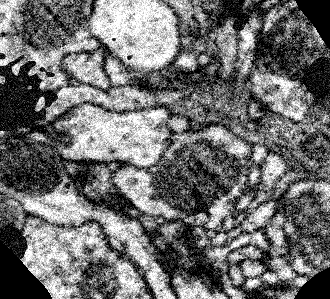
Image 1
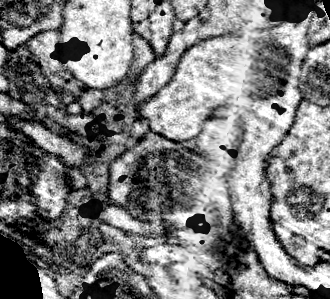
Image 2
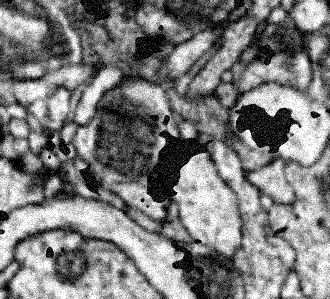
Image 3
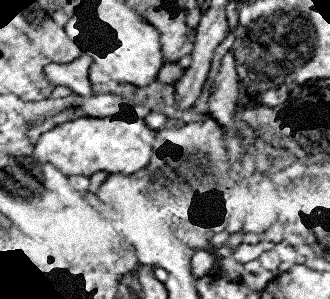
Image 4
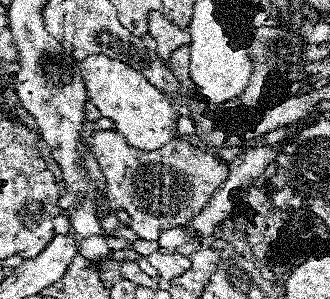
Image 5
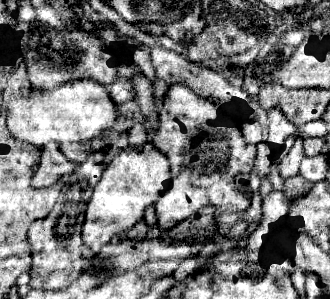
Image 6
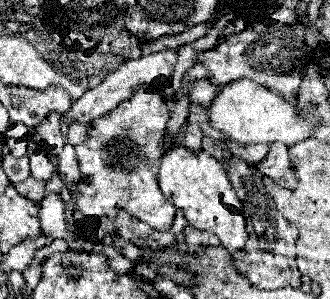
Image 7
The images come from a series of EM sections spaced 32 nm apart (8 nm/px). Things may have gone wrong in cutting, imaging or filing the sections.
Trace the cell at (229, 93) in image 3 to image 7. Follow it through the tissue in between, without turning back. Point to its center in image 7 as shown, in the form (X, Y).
(202, 92)

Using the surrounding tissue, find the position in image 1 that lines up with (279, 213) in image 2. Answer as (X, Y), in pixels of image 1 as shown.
(128, 273)

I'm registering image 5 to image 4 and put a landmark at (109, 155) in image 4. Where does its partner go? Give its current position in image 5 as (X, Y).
(131, 117)

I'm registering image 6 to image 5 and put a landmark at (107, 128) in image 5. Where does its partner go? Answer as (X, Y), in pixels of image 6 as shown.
(153, 210)

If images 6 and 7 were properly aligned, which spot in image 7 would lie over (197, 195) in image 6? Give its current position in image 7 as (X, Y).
(132, 195)

